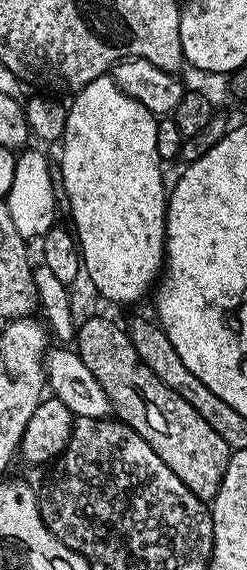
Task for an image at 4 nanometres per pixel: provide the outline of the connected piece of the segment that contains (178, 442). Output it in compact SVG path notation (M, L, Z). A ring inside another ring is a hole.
M93 316L82 324L80 321L75 332L75 351L106 391L116 419L138 432L191 494L206 502L214 500L223 474L227 474L231 455L229 444L207 426L207 418L203 418L187 398L175 394L171 386L155 378L139 358L128 331L105 316Z

